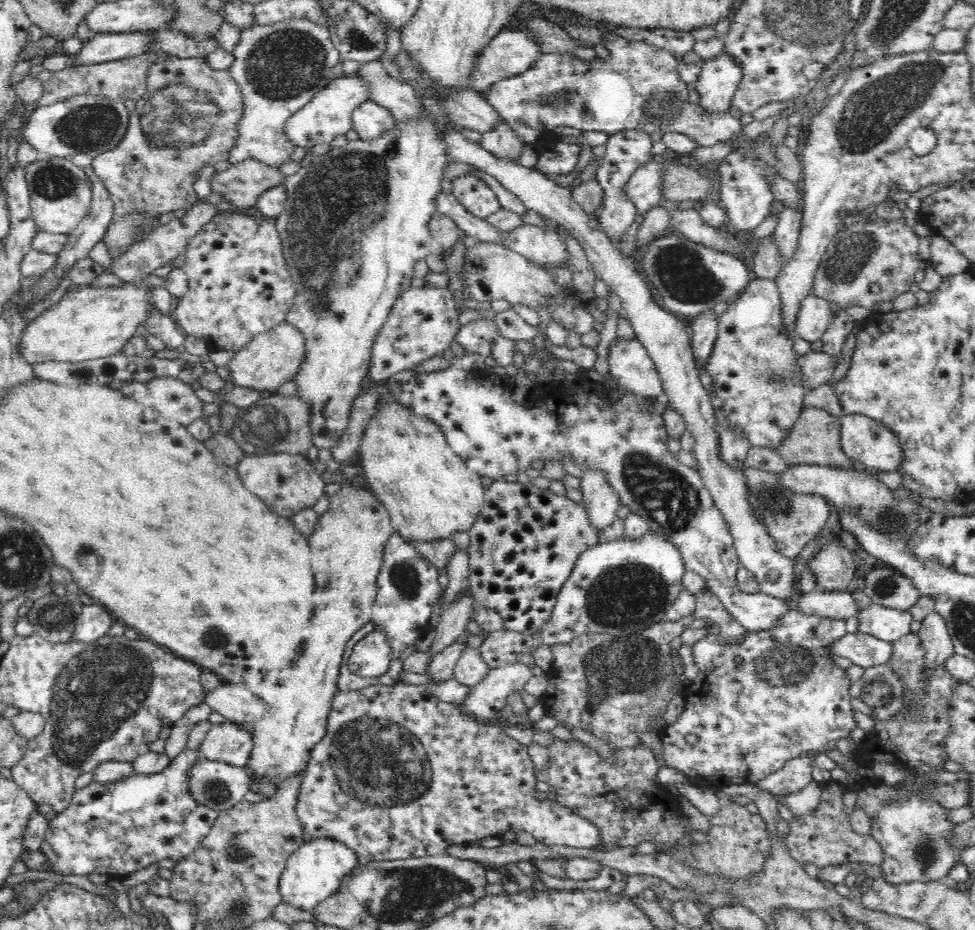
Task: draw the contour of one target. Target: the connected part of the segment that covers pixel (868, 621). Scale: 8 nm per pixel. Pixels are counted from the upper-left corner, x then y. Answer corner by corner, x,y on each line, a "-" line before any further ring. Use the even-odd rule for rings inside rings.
872,604
855,614
862,634
893,643
910,633
912,615
895,608

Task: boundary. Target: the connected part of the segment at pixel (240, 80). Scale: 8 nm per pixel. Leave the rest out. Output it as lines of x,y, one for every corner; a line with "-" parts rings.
293,19
272,24
254,24
241,32
241,40
232,52
234,62
225,69
242,99
242,116
235,125
235,139
227,150
232,164
257,160
277,167
290,160
294,150
284,138
282,124
294,112
335,79
334,68
342,62
327,28
308,19

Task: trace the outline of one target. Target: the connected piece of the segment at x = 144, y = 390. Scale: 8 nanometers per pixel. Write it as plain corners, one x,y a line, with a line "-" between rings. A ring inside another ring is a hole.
154,378
150,382
126,381
122,391
138,401
158,408
166,417
174,417
188,426
202,415
202,403
188,383
172,378

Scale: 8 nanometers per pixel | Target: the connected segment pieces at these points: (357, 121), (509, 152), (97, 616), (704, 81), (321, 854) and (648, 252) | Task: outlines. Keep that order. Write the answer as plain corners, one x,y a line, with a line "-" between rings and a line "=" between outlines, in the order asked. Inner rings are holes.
366,100
353,111
353,128
362,139
378,136
384,129
394,124
393,115
373,100
=
505,122
498,130
484,134
480,145
499,162
520,164
520,154
524,150
525,143
516,138
515,133
509,130
509,126
=
100,604
86,605
80,611
80,616
74,621
70,641
78,644
90,644
100,640
112,628
112,615
=
719,54
705,61
694,81
694,90
698,92
698,109
702,115
710,119
730,115
741,76
739,66
725,55
=
313,837
308,842
303,842
298,850
287,860
286,870
282,872
280,892
282,900
297,908
310,910
318,901
336,894
354,868
360,865
358,853
346,843
334,837
=
664,235
648,244
640,260
643,274
648,282
652,282
663,298
663,306
681,316
696,316
712,310
716,304
727,302
732,304
754,277
742,258
714,251
682,238

